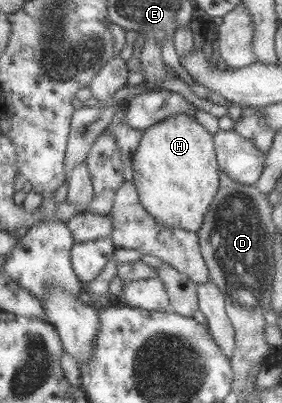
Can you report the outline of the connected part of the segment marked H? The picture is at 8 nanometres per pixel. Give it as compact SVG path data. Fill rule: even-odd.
M177 114L144 132L140 149L134 154L135 184L142 205L160 224L170 228L183 228L190 232L199 233L202 230L212 204L219 194L221 184L222 171L217 158L214 135L210 134L191 114Z

